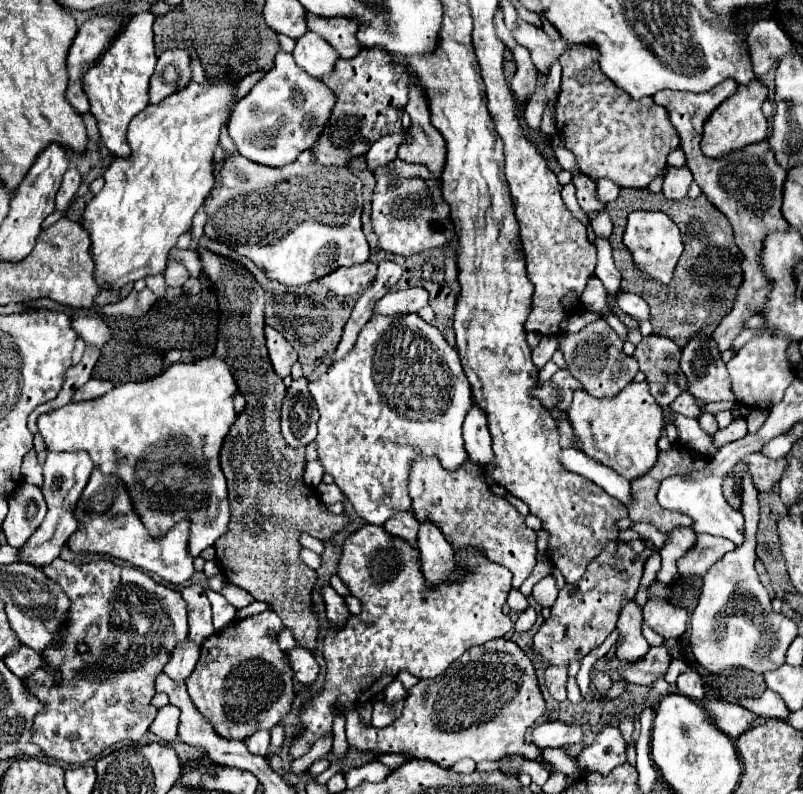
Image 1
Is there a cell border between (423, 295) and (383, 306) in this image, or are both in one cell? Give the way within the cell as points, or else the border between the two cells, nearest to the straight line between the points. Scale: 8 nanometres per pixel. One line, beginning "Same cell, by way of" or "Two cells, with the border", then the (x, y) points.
Same cell, by way of (398, 300)

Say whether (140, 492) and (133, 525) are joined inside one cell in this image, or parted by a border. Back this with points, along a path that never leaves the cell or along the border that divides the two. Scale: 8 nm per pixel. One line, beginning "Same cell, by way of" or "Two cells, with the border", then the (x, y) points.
Two cells, with the border (106, 474), (117, 474), (125, 482), (137, 514), (141, 516), (141, 520), (145, 521), (152, 535), (159, 537), (167, 533), (167, 530), (174, 525)

